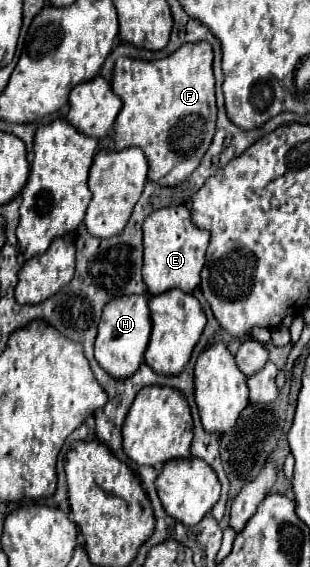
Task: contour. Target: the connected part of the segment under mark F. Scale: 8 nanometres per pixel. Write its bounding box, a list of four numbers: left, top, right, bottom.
[112,43,216,187]

